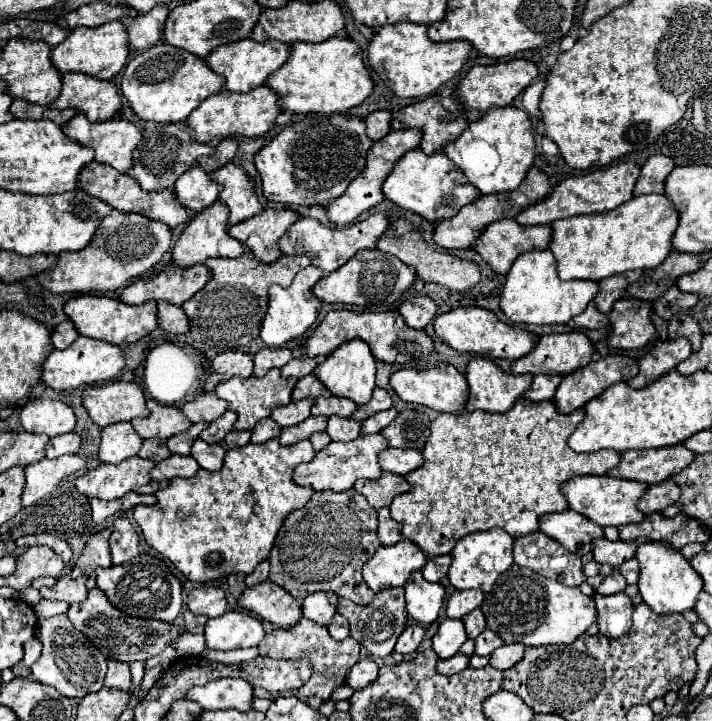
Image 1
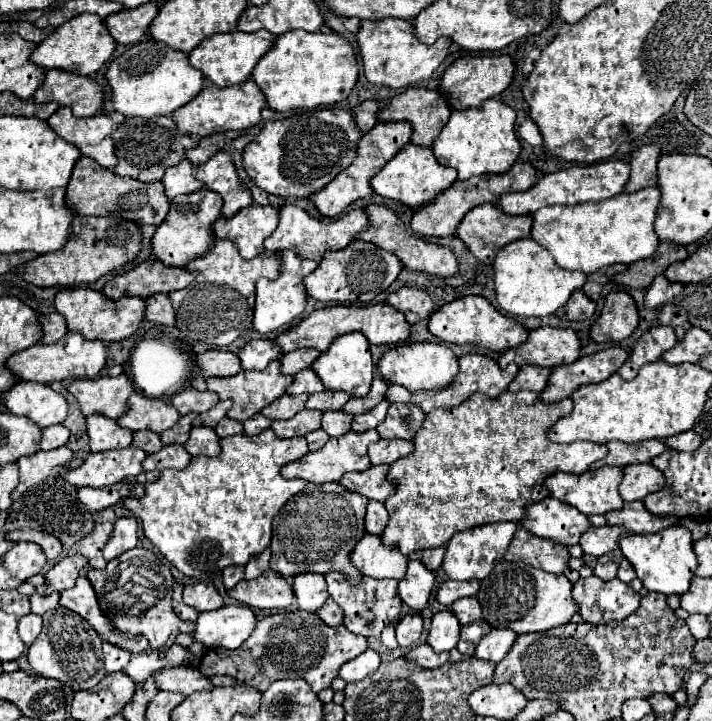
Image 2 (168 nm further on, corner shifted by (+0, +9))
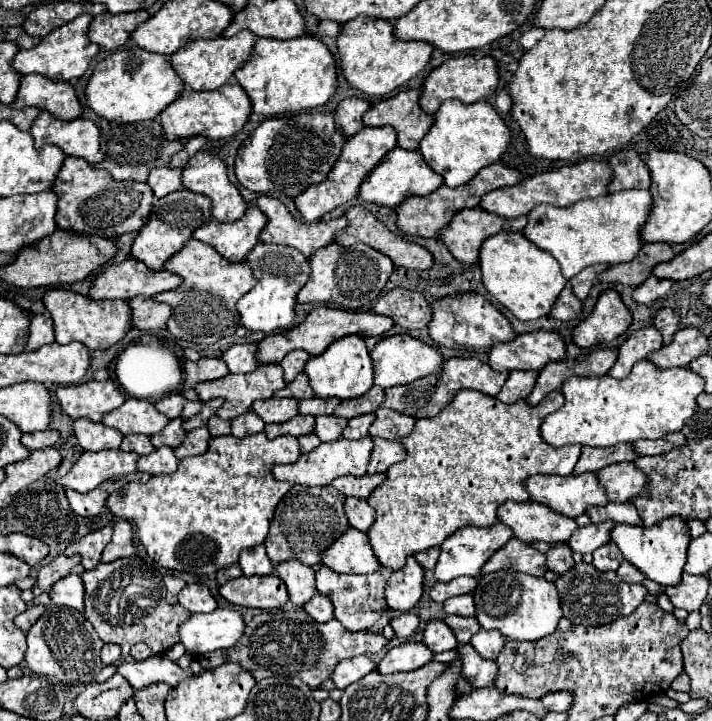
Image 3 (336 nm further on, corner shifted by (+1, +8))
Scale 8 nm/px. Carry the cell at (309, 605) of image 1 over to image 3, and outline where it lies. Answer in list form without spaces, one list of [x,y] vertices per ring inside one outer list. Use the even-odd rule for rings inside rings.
[[[285,561],[275,565],[277,575],[287,585],[289,599],[293,605],[303,607],[315,593],[315,569],[307,567],[299,561]]]

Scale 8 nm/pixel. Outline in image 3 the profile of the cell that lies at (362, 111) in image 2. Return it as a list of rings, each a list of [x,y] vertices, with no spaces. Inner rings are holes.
[[[349,97],[349,99],[343,99],[333,117],[335,117],[335,123],[337,123],[337,129],[341,131],[343,137],[351,137],[355,135],[357,131],[363,129],[363,123],[361,123],[361,117],[363,113],[369,109],[369,103],[365,99],[359,99],[359,97]]]

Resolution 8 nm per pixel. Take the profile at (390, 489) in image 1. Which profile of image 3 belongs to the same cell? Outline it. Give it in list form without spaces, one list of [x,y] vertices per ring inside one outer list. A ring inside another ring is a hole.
[[[377,473],[377,475],[343,475],[331,481],[331,485],[341,491],[347,497],[357,497],[357,499],[367,499],[369,493],[379,487],[385,481],[385,473]]]

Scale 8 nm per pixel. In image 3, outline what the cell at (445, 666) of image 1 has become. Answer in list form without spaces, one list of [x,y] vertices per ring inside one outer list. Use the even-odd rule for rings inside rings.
[[[397,643],[393,649],[377,665],[377,673],[391,675],[401,671],[415,671],[427,665],[433,659],[433,653],[425,647],[425,643]]]

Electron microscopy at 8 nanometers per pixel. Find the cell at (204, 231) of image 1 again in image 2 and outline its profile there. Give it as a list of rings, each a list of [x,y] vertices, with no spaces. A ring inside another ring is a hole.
[[[202,188],[192,194],[182,194],[170,200],[170,214],[166,220],[156,228],[152,238],[152,250],[158,260],[166,266],[186,266],[192,258],[206,254],[214,246],[214,230],[212,224],[222,214],[222,198],[208,188]]]

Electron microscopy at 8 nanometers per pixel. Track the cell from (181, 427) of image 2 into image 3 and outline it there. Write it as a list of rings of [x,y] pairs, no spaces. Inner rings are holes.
[[[181,417],[171,419],[163,431],[151,435],[153,447],[163,447],[163,445],[167,445],[167,447],[173,447],[173,449],[175,449],[177,445],[181,445],[183,439],[185,439],[185,431],[181,429],[181,421],[183,421]]]

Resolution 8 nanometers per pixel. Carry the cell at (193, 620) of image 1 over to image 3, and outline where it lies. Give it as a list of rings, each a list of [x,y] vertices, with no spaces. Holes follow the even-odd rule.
[[[167,575],[167,577],[165,577],[167,601],[169,601],[171,605],[175,605],[175,603],[177,603],[177,593],[179,593],[183,587],[185,587],[185,581],[183,581],[183,579],[179,579],[179,577],[171,577],[171,575]]]

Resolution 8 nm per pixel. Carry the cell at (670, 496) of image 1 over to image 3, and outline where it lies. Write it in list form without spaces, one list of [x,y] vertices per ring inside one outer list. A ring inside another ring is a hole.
[[[635,463],[607,465],[601,471],[597,471],[597,479],[605,489],[609,501],[621,501],[621,503],[631,501],[633,495],[645,491],[645,483],[647,483],[647,479],[635,467]]]

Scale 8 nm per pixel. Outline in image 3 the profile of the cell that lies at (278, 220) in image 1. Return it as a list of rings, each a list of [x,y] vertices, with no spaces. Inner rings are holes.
[[[249,207],[235,223],[221,223],[217,219],[207,221],[203,227],[193,231],[193,239],[211,245],[225,259],[239,263],[253,249],[253,245],[257,245],[265,223],[265,215],[257,207]]]

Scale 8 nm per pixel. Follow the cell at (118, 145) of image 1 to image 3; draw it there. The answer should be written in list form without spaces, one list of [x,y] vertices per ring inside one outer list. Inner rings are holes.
[[[41,111],[29,131],[37,149],[43,145],[57,145],[65,155],[81,157],[87,163],[101,163],[103,159],[99,151],[99,127],[93,121],[61,121]]]

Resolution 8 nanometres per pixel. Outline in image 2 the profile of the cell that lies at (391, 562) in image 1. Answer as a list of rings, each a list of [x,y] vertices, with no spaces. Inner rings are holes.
[[[364,534],[350,558],[354,566],[370,578],[402,580],[406,576],[408,556],[402,554],[396,546],[382,544],[382,538],[374,534]]]

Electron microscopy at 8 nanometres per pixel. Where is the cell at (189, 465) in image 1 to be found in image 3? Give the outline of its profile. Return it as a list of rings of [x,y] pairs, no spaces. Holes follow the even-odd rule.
[[[159,447],[147,457],[139,457],[137,471],[157,475],[157,473],[173,473],[177,471],[177,457],[173,455],[171,447]]]

